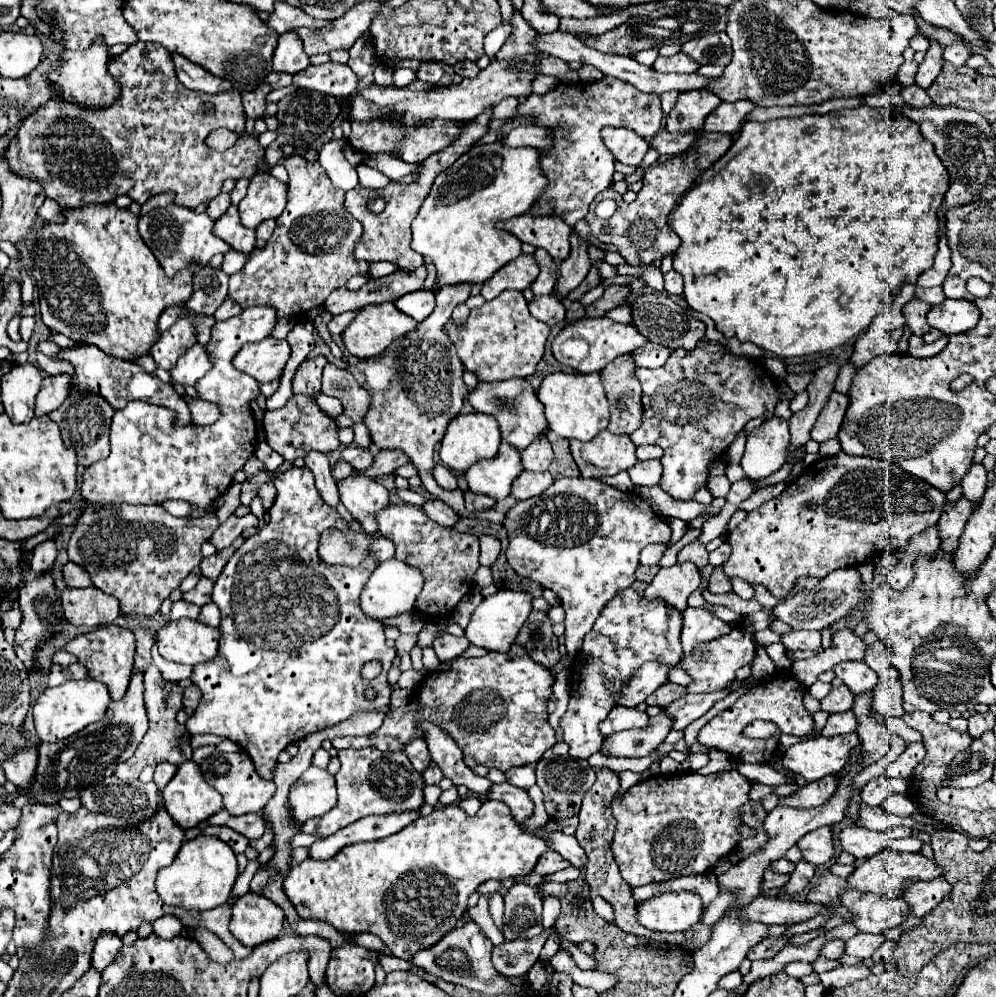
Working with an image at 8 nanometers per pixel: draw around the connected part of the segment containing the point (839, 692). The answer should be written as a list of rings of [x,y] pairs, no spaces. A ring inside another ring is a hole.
[[[841,685],[831,689],[831,693],[821,701],[821,709],[829,713],[841,713],[841,711],[849,711],[853,707],[853,701],[855,697],[851,695],[851,689],[847,685]]]

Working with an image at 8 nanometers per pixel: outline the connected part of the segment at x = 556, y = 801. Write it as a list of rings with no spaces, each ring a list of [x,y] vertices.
[[[557,755],[543,757],[535,765],[535,773],[537,773],[537,785],[541,787],[541,791],[545,795],[545,809],[547,809],[551,819],[561,819],[561,817],[575,815],[579,811],[579,807],[581,807],[583,795],[595,783],[595,771],[589,765],[589,761],[571,759],[569,755],[563,755],[563,757],[557,757]]]

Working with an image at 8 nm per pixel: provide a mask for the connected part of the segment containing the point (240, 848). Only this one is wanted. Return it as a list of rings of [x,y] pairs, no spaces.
[[[203,825],[203,835],[215,835],[215,837],[219,837],[221,841],[225,841],[233,849],[233,853],[243,853],[247,849],[247,845],[249,845],[249,839],[245,835],[229,829],[229,827]]]

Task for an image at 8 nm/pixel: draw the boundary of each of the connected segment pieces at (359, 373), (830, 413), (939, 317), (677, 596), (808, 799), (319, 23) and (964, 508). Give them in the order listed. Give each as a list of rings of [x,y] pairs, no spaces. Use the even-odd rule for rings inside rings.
[[[463,283],[463,287],[437,289],[435,311],[425,321],[421,321],[415,331],[391,343],[391,347],[387,347],[387,351],[373,361],[373,365],[379,365],[379,367],[391,367],[391,377],[385,387],[373,387],[371,383],[367,383],[365,373],[361,369],[361,361],[359,365],[347,367],[347,369],[353,373],[357,383],[361,383],[361,387],[371,391],[371,405],[365,415],[365,425],[371,433],[373,443],[381,449],[399,449],[399,451],[403,449],[409,461],[417,467],[425,491],[441,499],[443,503],[447,503],[457,515],[501,523],[505,517],[503,513],[497,513],[495,509],[491,509],[491,511],[473,515],[465,509],[463,495],[459,491],[443,491],[431,477],[431,471],[437,465],[433,461],[435,445],[443,439],[447,423],[459,415],[463,407],[463,399],[469,393],[467,385],[463,383],[463,363],[455,353],[455,345],[443,333],[443,325],[451,319],[453,307],[469,299],[471,287],[473,287],[471,283]]]
[[[833,393],[829,403],[821,409],[813,431],[811,431],[811,439],[817,443],[823,443],[827,439],[835,439],[839,433],[839,427],[843,423],[845,411],[849,407],[849,397],[845,393]]]
[[[945,299],[943,303],[931,307],[927,321],[931,327],[939,329],[945,335],[965,333],[977,325],[979,309],[971,301]]]
[[[685,561],[673,567],[661,567],[655,579],[645,589],[645,599],[663,599],[667,605],[677,607],[677,611],[687,609],[687,597],[701,585],[699,569]]]
[[[827,775],[827,779],[819,779],[819,781],[811,781],[805,787],[801,787],[797,793],[793,793],[791,797],[781,799],[781,805],[789,805],[789,807],[817,807],[821,803],[825,803],[837,789],[837,775]]]
[[[279,1],[275,3],[275,11],[269,13],[269,19],[265,21],[267,27],[275,29],[279,35],[285,33],[285,31],[291,31],[291,29],[297,29],[297,27],[323,27],[327,25],[329,21],[323,21],[323,19],[315,19],[315,17],[309,17],[307,13],[303,13],[301,9],[285,3],[285,1]]]
[[[959,499],[957,505],[945,505],[943,515],[939,517],[939,539],[943,553],[953,553],[959,547],[959,537],[971,515],[971,501]]]

